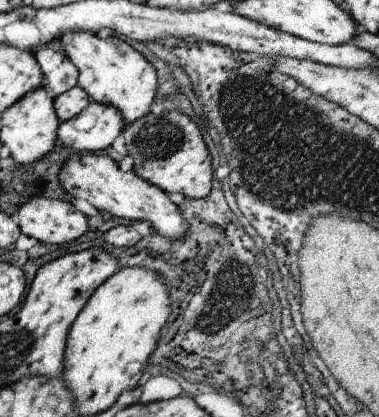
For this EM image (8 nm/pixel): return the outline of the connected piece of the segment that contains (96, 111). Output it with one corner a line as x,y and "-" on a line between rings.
91,102
81,116
73,116
73,120
61,122
61,128
57,128
57,140
63,148
73,152
99,152
107,150
113,140
123,134
123,122
121,122
119,110
113,106
103,106

